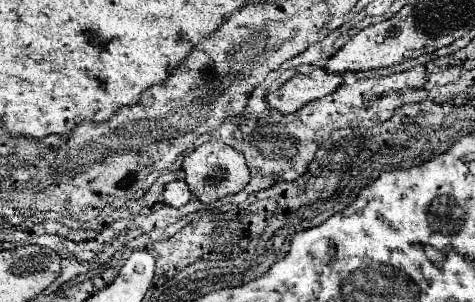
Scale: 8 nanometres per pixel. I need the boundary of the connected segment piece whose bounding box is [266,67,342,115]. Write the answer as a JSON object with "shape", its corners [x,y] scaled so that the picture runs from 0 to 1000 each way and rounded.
{"shape":[[[678,222],[661,228],[653,248],[623,248],[602,268],[589,295],[560,321],[568,361],[589,374],[623,374],[644,341],[695,315],[720,275],[720,248],[686,242]]]}

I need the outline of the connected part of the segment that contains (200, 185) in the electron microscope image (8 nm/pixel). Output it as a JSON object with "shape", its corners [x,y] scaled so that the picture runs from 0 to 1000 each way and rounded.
{"shape":[[[438,467],[425,474],[417,493],[396,507],[387,520],[383,560],[392,573],[392,606],[413,659],[425,672],[451,672],[455,659],[467,659],[476,646],[493,646],[509,632],[526,599],[526,566],[518,553],[518,533],[509,533],[509,507],[497,507],[497,493],[484,493],[480,480],[463,467]]]}

